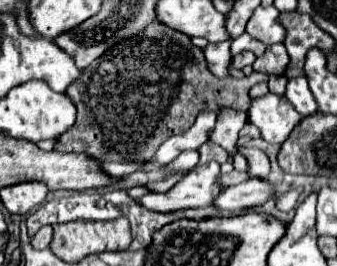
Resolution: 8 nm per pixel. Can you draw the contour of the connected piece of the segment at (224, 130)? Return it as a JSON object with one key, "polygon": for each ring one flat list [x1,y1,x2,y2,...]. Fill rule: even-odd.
{"polygon":[[223,108,223,112,219,112,219,116,217,116,213,133,208,138,208,141,220,145,233,157,233,166,239,172,247,172,247,162,239,154,235,145,239,139,239,132,246,122,247,116,243,112,237,112,237,110,231,110,231,108]]}

